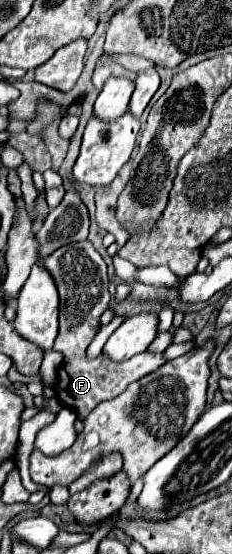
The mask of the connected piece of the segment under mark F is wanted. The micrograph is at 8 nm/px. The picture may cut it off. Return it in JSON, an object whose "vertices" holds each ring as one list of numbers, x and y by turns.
{"vertices":[[91,241,69,243,45,259,45,265,59,289,61,311,59,311,59,337,55,339,53,349,65,355,65,361,59,369,59,383,55,385,57,399,77,411,79,419,85,419,89,411,101,401,113,399,127,389,129,383,145,377,159,369,165,359,161,353,145,353,145,357,131,357,123,363,115,363,109,357,101,355,93,361,85,357,85,349,99,331,99,317,107,309,109,303,109,287,107,287,107,265,101,259,99,251]]}

